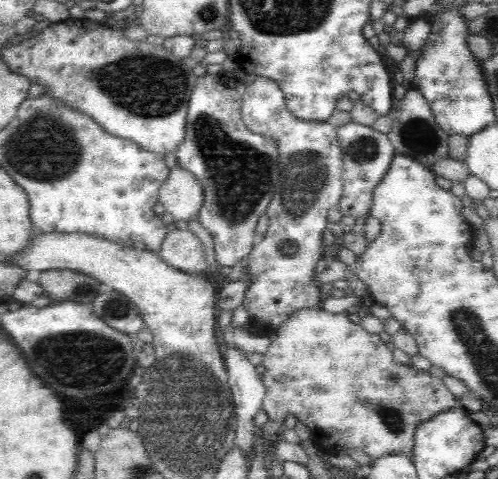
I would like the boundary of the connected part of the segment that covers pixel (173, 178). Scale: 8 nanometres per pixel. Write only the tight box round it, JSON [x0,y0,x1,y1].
[159,166,204,222]

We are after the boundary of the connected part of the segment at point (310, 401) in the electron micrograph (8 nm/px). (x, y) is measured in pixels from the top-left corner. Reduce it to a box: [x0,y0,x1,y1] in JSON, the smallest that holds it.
[261,308,458,458]

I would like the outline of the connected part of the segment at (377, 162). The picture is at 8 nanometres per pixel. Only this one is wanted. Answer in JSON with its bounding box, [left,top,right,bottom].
[337,120,395,218]

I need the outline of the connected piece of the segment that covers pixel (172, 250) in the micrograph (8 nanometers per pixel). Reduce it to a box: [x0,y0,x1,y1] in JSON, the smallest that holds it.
[160,229,209,275]

